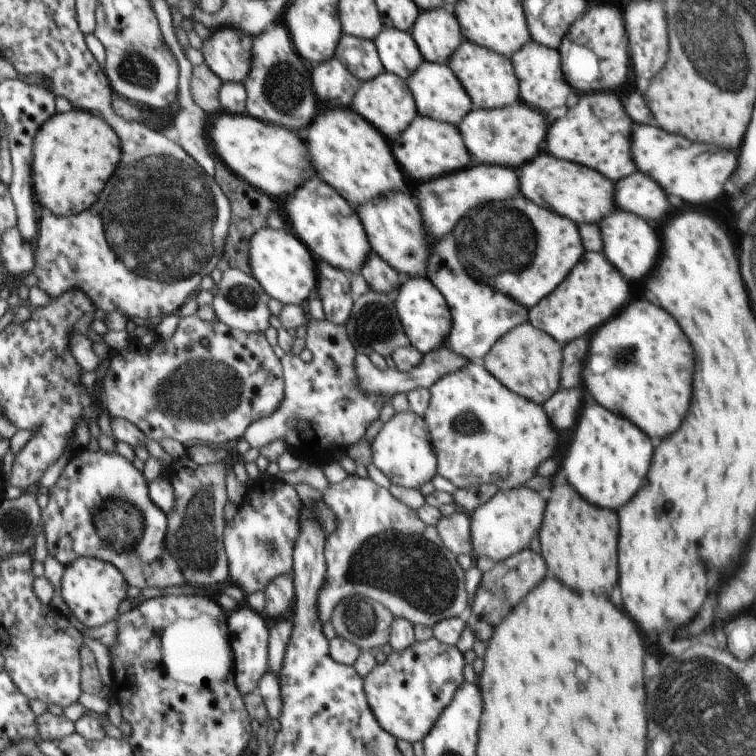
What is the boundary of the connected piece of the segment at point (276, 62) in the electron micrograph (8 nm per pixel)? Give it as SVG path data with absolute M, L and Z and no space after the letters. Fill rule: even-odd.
M278 22L264 34L252 39L252 64L250 74L243 80L246 90L246 113L254 119L288 130L300 130L310 124L321 110L316 110L316 96L310 90L310 74L306 62L295 50L289 31Z

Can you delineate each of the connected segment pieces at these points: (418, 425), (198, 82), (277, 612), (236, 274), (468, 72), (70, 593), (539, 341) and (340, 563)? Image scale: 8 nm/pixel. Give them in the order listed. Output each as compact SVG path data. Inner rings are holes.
M414 411L396 413L384 423L378 436L372 440L372 463L395 485L411 489L430 482L437 474L437 458L430 442L428 426Z
M206 63L193 66L190 92L194 102L209 116L223 111L218 100L218 90L222 83L221 78Z
M293 573L282 574L274 578L265 590L265 609L263 615L273 618L282 618L291 614L292 600L294 600L295 588Z
M229 267L222 273L222 279L216 286L216 292L214 292L214 298L210 305L214 310L215 318L224 322L226 326L230 326L234 330L258 334L265 333L270 327L269 320L272 313L267 304L270 298L254 276L239 268Z
M464 40L447 64L462 82L462 88L470 96L472 110L497 109L510 106L519 100L520 86L511 59L472 41Z
M76 558L72 564L64 567L62 574L62 598L86 627L99 627L117 620L118 604L128 596L128 582L125 576L113 563L104 562L97 558Z
M526 322L509 330L501 336L484 356L484 368L502 382L508 390L542 404L548 400L560 386L560 368L562 368L563 345L554 340L548 332L534 328Z
M348 475L342 480L342 482L328 484L328 488L326 488L323 493L323 500L326 502L326 506L328 506L328 508L334 512L334 516L336 516L336 524L338 524L338 528L336 528L330 536L325 537L324 554L327 571L326 578L324 578L324 584L322 584L320 592L318 592L318 618L320 618L322 625L332 618L332 612L334 612L335 606L340 605L345 598L351 599L352 596L359 596L367 600L380 602L380 604L383 604L388 610L390 610L390 612L392 612L395 618L406 619L408 622L411 622L413 626L422 624L423 626L433 628L433 626L436 626L440 620L448 620L448 618L456 618L467 614L469 606L468 593L466 592L465 586L466 572L461 568L460 564L458 564L456 555L444 546L435 526L430 526L425 522L422 522L417 511L412 510L409 506L406 506L406 504L400 502L397 498L394 498L388 489L376 484L370 479L370 477L363 478L358 477L358 475Z

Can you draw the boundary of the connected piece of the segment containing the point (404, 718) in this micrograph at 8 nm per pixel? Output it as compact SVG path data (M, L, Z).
M436 637L423 642L416 641L402 652L391 652L384 664L376 664L364 678L364 690L368 706L376 722L397 740L418 742L432 730L442 710L452 702L456 690L464 680L466 665L462 652L444 644Z

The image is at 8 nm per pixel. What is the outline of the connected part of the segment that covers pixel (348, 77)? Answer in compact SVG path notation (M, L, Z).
M336 57L312 66L312 85L316 96L334 107L350 108L363 83Z

